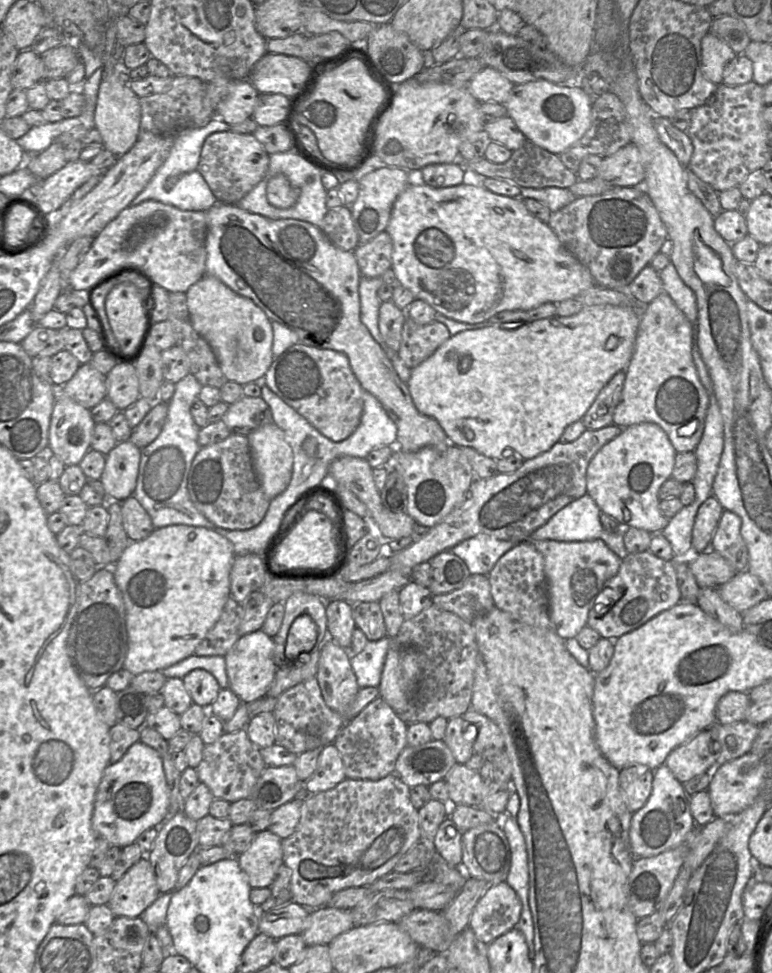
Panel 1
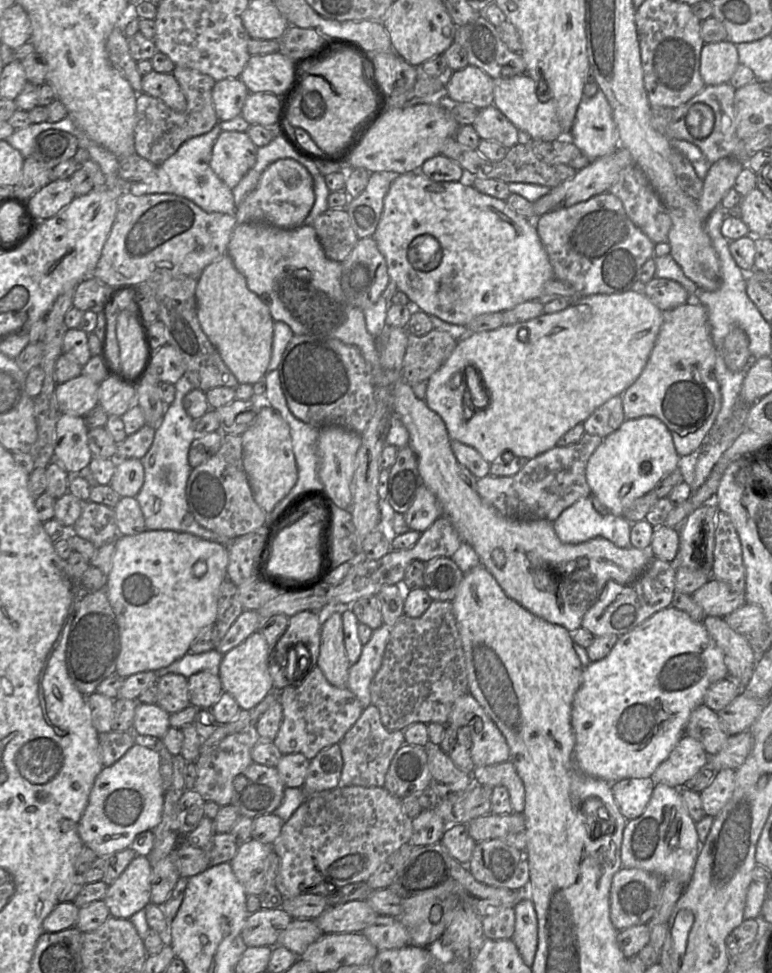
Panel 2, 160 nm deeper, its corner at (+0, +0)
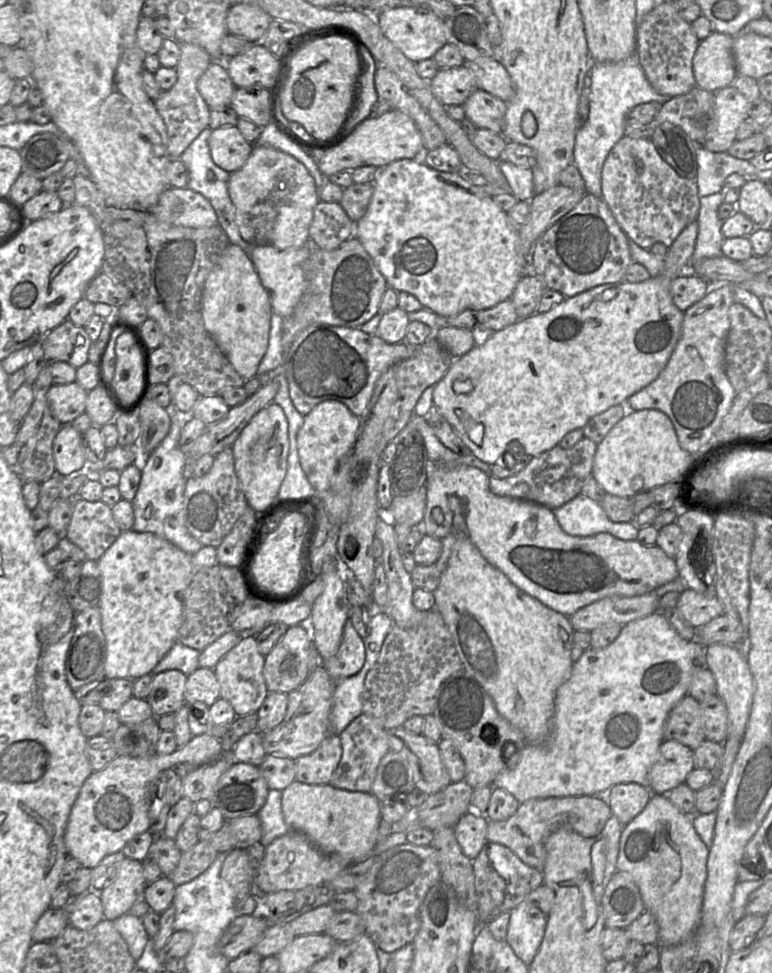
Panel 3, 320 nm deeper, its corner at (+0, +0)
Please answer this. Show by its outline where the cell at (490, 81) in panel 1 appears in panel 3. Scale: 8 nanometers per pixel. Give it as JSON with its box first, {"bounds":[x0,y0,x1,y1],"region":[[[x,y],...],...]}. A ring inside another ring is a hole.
{"bounds":[430,65,478,105],"region":[[[465,65],[443,68],[430,80],[435,97],[444,105],[462,105],[478,88],[474,73]]]}

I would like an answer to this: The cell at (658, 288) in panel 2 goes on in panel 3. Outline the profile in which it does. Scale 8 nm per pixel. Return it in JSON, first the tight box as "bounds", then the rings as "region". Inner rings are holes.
{"bounds":[670,272,710,312],"region":[[[692,272],[679,275],[670,284],[673,303],[682,312],[701,300],[709,290],[710,283]]]}

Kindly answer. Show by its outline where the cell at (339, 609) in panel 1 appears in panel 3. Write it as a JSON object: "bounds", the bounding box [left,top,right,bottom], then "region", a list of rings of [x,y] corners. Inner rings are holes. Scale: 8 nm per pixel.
{"bounds":[322,618,365,681],"region":[[[348,618],[344,625],[342,641],[337,653],[322,661],[333,681],[343,680],[357,674],[365,663],[363,638],[359,636]]]}

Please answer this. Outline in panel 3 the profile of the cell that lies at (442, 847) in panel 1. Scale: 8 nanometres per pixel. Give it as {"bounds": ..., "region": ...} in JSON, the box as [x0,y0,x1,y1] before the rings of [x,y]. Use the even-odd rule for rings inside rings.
{"bounds":[453,810,488,860],"region":[[[470,810],[453,827],[462,852],[470,860],[474,860],[487,843],[488,822],[484,814]]]}

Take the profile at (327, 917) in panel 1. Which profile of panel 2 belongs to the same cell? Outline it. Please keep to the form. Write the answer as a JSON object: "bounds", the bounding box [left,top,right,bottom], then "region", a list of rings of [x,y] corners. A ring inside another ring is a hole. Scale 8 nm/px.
{"bounds":[277,919,323,957],"region":[[[292,919],[280,934],[277,945],[284,946],[300,957],[323,934],[314,919]]]}

